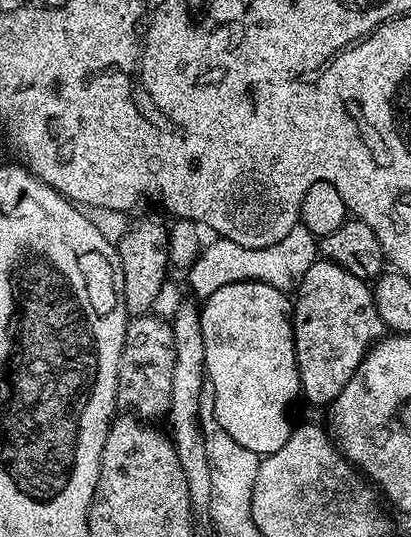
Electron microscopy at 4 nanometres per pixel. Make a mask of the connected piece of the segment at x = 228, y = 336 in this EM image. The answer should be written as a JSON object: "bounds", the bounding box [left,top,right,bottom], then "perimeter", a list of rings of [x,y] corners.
{"bounds":[200,282,302,457],"perimeter":[[[258,282],[225,284],[204,299],[200,314],[206,378],[214,392],[216,421],[244,449],[252,449],[259,457],[276,453],[288,441],[290,406],[302,389],[287,292]]]}

